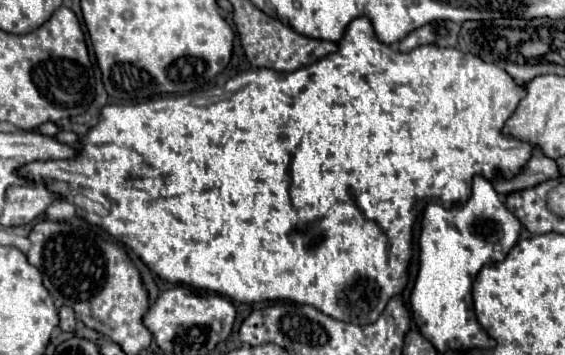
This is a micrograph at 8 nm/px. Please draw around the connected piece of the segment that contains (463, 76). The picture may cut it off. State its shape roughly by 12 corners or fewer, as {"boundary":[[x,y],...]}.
{"boundary":[[367,17],[17,175],[163,281],[373,323],[417,211],[535,153]]}

